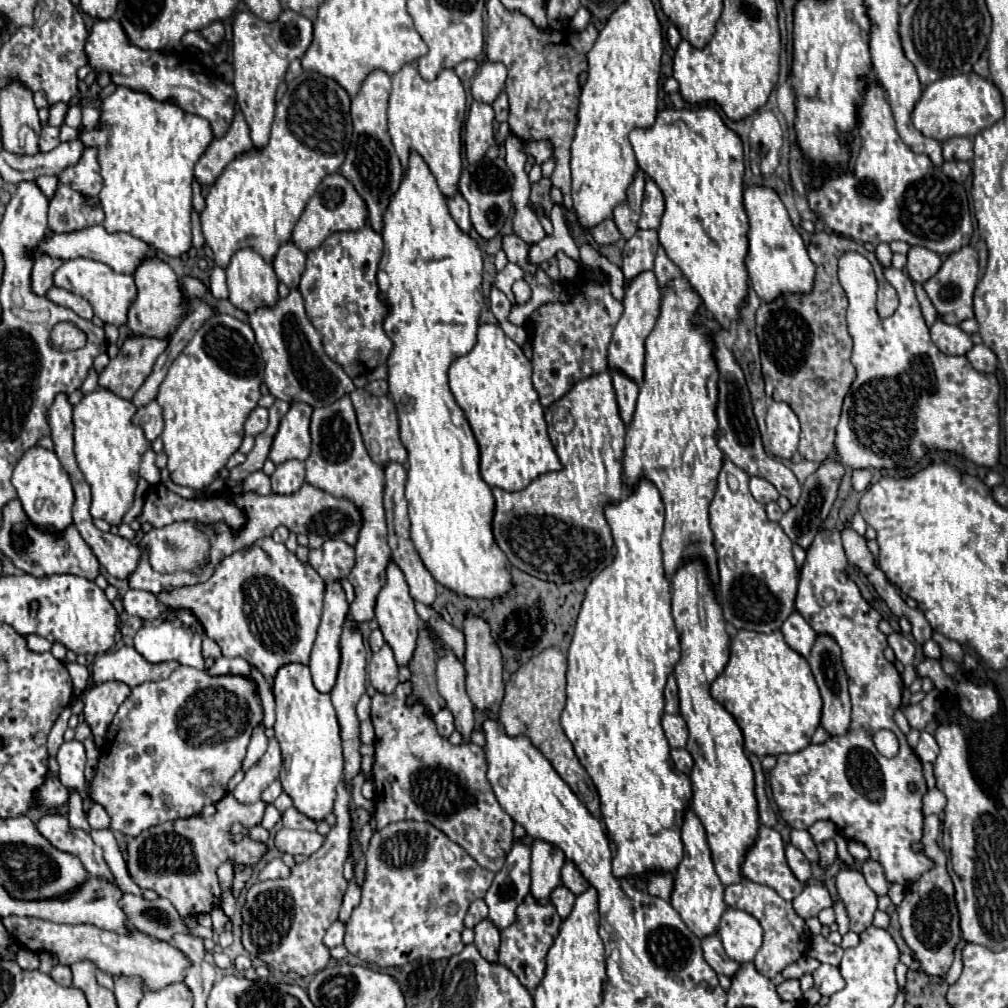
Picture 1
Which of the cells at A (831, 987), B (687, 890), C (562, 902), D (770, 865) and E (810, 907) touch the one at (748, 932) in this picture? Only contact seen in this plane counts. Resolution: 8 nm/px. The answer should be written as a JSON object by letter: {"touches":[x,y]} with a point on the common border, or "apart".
{"A":"apart","B":{"touches":[720,920]},"C":"apart","D":"apart","E":"apart"}

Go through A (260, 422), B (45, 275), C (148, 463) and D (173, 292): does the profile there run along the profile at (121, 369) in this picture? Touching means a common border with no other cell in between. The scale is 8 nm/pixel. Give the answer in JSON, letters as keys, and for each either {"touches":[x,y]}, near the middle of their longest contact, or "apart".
{"A":"apart","B":"apart","C":"apart","D":{"touches":[149,337]}}

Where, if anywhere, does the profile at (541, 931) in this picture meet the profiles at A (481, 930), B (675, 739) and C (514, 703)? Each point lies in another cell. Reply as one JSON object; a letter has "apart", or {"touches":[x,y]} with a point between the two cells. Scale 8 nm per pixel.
{"A":{"touches":[499,946]},"B":"apart","C":"apart"}

